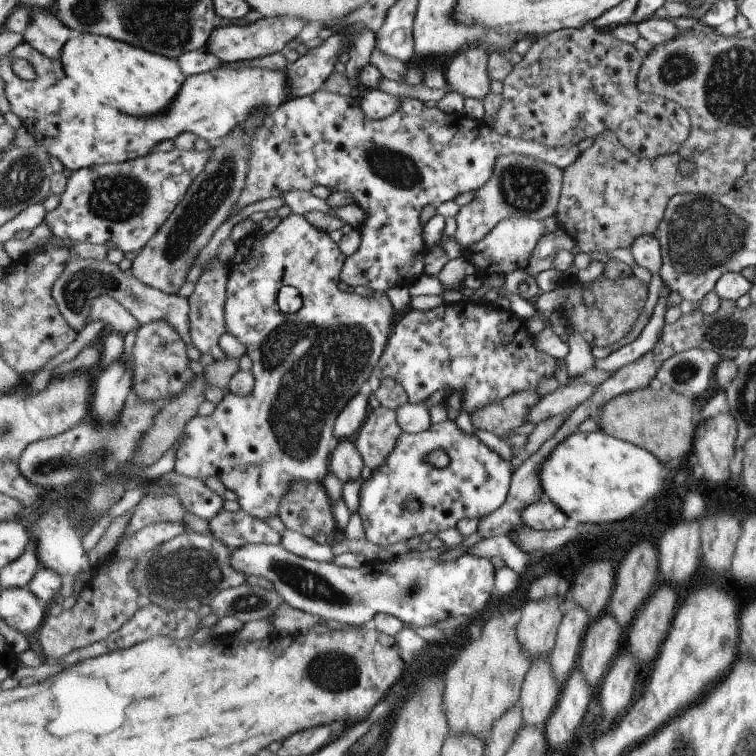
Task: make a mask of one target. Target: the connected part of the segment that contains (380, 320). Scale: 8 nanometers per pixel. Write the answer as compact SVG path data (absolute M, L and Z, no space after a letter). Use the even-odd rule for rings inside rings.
M291 212L289 215L286 216L284 220L281 220L280 225L277 226L273 232L265 233L262 235L261 233L258 233L257 231L252 232L250 235L247 235L245 239L241 239L239 242L239 245L237 245L236 252L234 254L234 257L230 260L229 263L229 273L231 274L228 278L228 285L226 290L226 327L227 330L233 335L239 338L243 344L247 347L248 350L248 356L252 360L252 368L253 374L256 378L256 383L254 386L254 389L247 395L237 395L233 392L225 393L223 400L215 406L215 410L210 415L205 416L199 416L197 415L195 419L190 420L188 422L188 426L184 430L183 438L180 438L180 447L178 448L178 459L175 462L175 470L177 472L183 473L184 475L190 476L190 477L199 477L200 479L203 479L206 481L207 479L212 479L213 477L221 479L223 481L223 484L229 489L232 490L237 494L237 501L239 502L239 505L243 510L246 510L251 516L254 516L255 518L261 519L261 520L267 520L270 516L277 515L278 516L278 508L280 507L280 498L292 487L293 483L300 483L301 481L307 481L307 482L323 482L323 478L327 476L327 472L330 471L331 468L331 456L332 452L334 451L334 448L337 446L338 440L336 438L335 434L335 426L336 426L336 420L337 417L341 414L341 412L344 411L344 408L349 404L349 401L357 394L359 393L359 390L361 390L361 386L365 384L365 382L369 382L371 379L371 376L374 374L374 368L376 367L376 364L380 362L380 358L383 356L384 352L387 350L387 346L392 338L392 332L395 328L395 324L398 318L398 315L396 314L396 308L394 307L394 304L391 304L391 300L389 300L389 296L385 294L384 291L377 291L372 296L360 296L359 294L355 293L346 293L345 291L341 291L341 288L339 288L339 281L341 280L340 276L343 272L343 264L345 264L345 260L347 260L347 257L345 254L343 254L343 251L340 249L339 243L336 243L332 238L330 233L327 233L327 231L323 231L319 228L315 228L311 222L307 222L305 220L305 216L298 215L293 212ZM291 285L294 287L297 287L303 295L304 303L303 308L301 310L298 310L295 314L285 314L281 308L279 308L279 295L281 292L281 289L284 286Z

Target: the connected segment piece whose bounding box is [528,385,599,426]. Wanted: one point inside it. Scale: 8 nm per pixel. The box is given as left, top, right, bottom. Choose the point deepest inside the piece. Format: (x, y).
(562, 400)

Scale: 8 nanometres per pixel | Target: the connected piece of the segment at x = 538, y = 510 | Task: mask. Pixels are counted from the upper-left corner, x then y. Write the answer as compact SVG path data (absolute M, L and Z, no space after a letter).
M547 497L544 500L538 500L535 504L530 504L522 512L524 524L540 531L562 529L568 517L567 514Z

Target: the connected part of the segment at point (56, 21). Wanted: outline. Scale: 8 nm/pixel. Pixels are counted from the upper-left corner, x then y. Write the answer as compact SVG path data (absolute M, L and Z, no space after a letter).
M37 9L32 12L29 26L24 32L25 40L29 41L42 55L60 59L63 47L74 35L54 10Z

